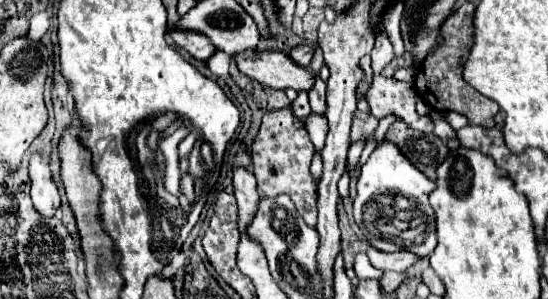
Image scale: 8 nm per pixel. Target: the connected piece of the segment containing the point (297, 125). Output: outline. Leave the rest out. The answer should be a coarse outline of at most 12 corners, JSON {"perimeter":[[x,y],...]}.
{"perimeter":[[290,108],[252,144],[262,196],[290,194],[316,226],[314,144]]}

